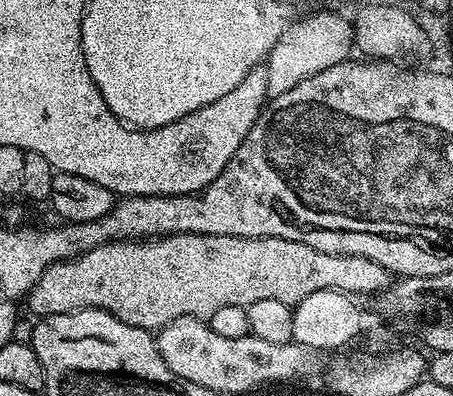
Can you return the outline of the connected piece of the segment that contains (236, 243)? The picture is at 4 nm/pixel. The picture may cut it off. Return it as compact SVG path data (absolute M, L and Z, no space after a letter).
M172 233L168 237L157 237L155 239L117 239L94 247L85 253L79 253L69 261L56 261L34 283L34 287L28 292L26 306L33 313L33 318L49 317L59 313L69 313L75 309L105 309L110 315L114 315L122 323L133 325L139 329L158 331L166 323L183 317L199 317L206 319L214 315L222 307L247 307L250 303L259 303L262 299L279 299L282 303L295 306L306 295L314 295L314 291L338 291L347 293L353 298L368 297L371 293L383 294L384 290L392 284L393 274L386 271L386 267L378 267L374 259L362 259L362 255L334 255L326 251L314 251L314 247L306 247L306 243L294 243L294 239L278 239L277 237L235 237L234 235L198 235L197 233Z

